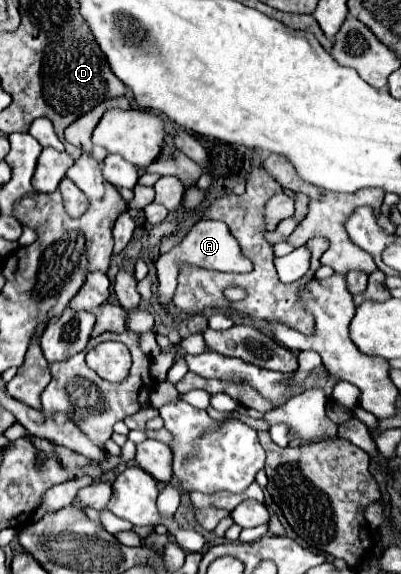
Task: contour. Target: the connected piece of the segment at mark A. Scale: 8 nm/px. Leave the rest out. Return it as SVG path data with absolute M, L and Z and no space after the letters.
M200 220L200 222L196 222L192 226L192 230L182 238L180 244L176 244L166 254L158 256L158 260L156 260L158 300L160 300L162 306L168 306L172 302L172 296L174 296L174 290L176 290L176 276L178 276L182 264L191 264L222 272L250 272L252 270L250 260L240 252L240 246L236 244L236 238L230 236L226 224L216 222L216 220Z

